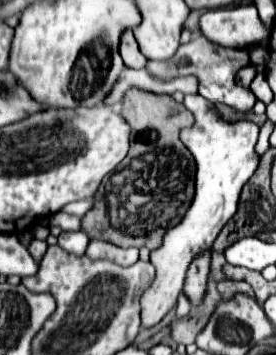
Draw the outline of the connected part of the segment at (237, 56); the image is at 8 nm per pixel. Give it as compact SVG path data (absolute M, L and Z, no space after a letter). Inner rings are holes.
M195 37L191 43L181 45L177 49L177 55L173 59L169 59L169 63L149 63L147 61L147 71L155 77L181 77L181 75L193 75L197 77L199 83L199 93L211 101L213 105L229 105L235 111L247 113L253 109L253 105L257 103L257 97L251 93L251 89L245 87L237 87L235 85L235 75L241 67L249 65L249 51L247 49L221 49L209 41L205 41L203 37Z

